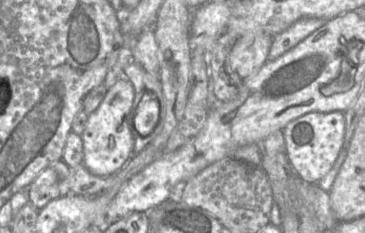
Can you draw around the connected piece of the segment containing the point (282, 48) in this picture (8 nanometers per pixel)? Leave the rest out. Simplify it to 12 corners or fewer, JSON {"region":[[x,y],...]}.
{"region":[[302,18],[274,36],[275,60],[330,19]]}

